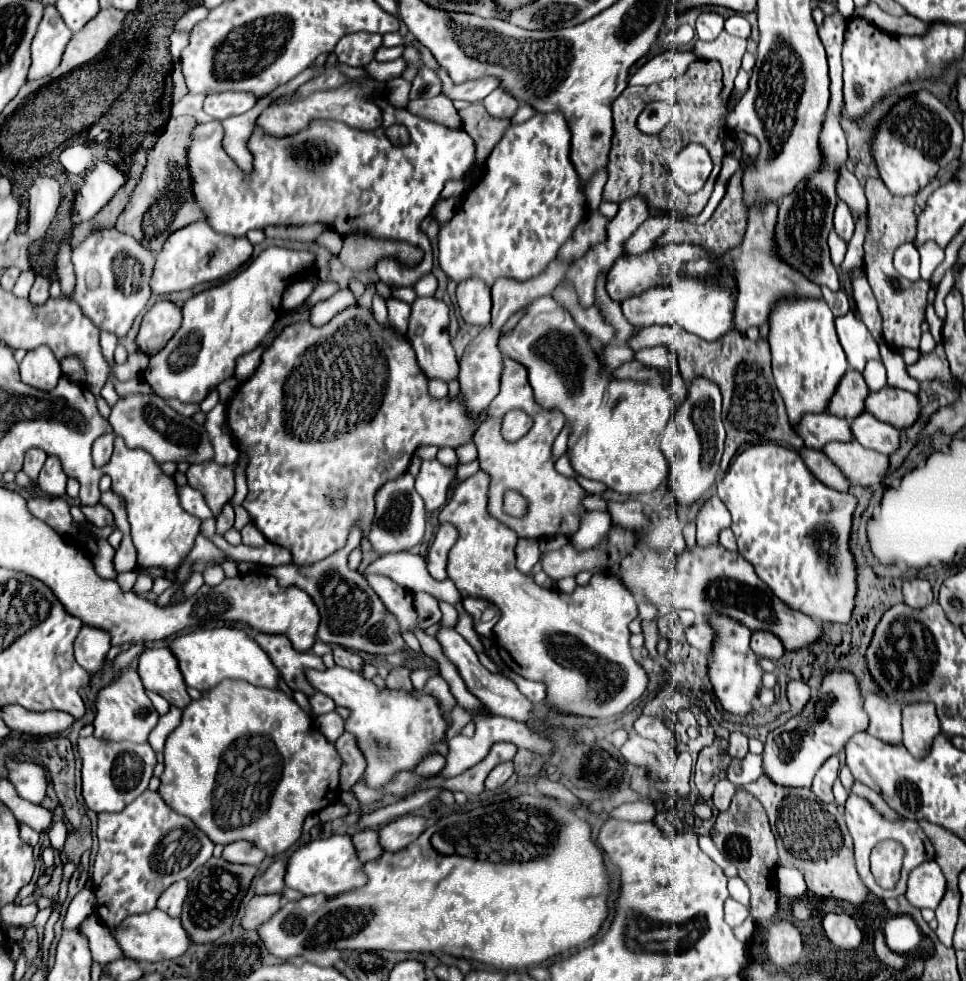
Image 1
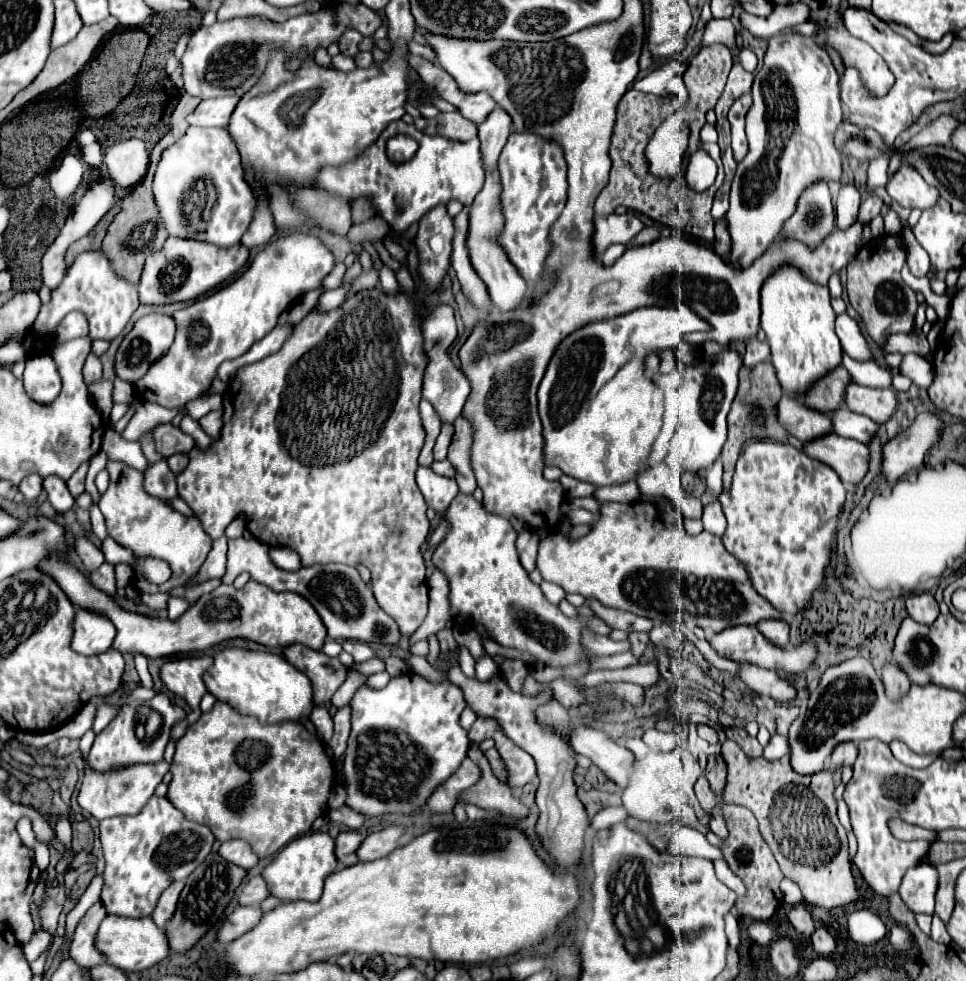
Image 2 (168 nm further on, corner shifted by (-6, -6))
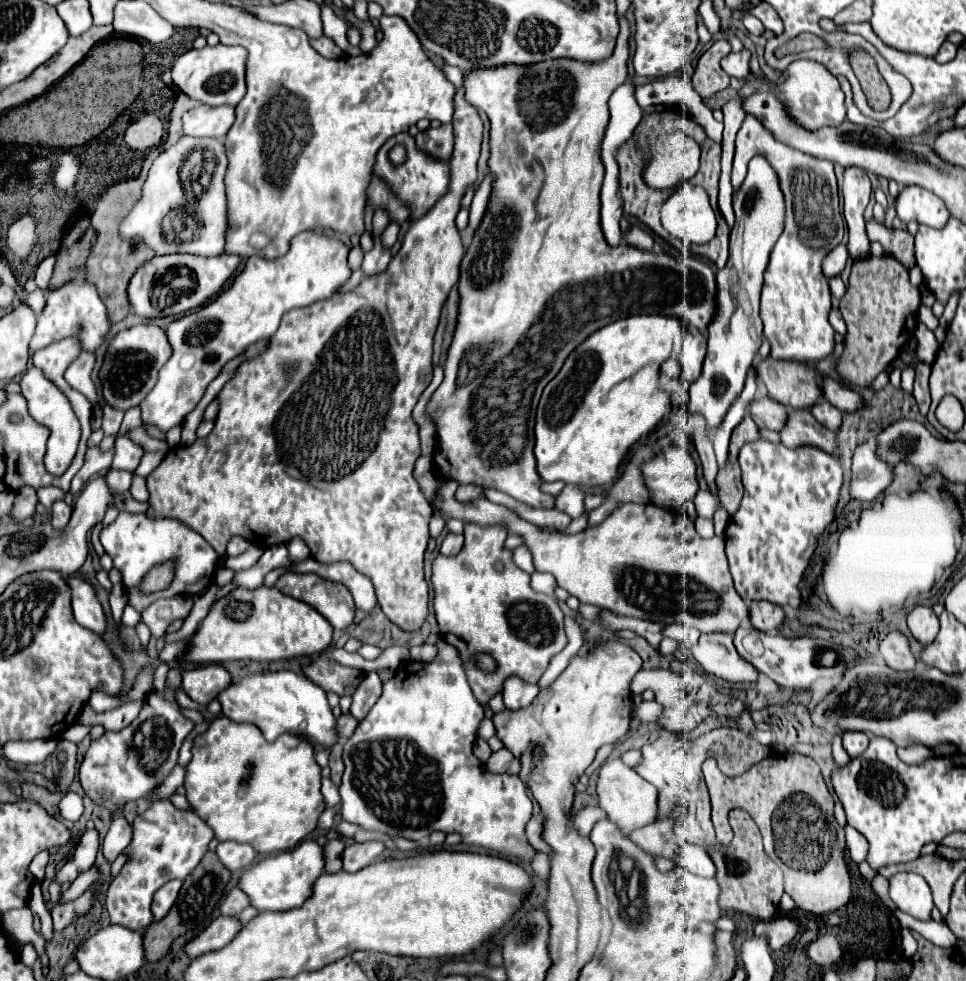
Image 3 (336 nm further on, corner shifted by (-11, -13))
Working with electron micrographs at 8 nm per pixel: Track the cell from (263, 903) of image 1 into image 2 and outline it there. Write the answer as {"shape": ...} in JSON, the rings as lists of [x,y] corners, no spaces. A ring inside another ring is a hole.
{"shape":[[[237,906],[221,924],[221,928],[217,930],[217,942],[221,944],[229,944],[233,940],[237,940],[239,936],[243,936],[245,932],[249,932],[253,926],[257,926],[257,922],[261,920],[263,912],[255,906]]]}

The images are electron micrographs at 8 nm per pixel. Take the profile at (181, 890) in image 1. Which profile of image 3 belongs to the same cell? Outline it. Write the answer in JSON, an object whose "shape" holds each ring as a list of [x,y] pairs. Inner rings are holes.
{"shape":[[[168,881],[166,885],[162,885],[158,891],[156,891],[156,897],[154,897],[154,903],[152,903],[152,913],[154,913],[154,919],[160,921],[168,915],[168,911],[172,909],[176,897],[178,897],[178,891],[182,887],[182,881]]]}

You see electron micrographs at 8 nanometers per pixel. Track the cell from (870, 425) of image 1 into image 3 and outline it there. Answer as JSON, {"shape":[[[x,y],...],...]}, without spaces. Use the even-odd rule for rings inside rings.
{"shape":[[[822,399],[822,401],[818,401],[818,405],[814,405],[812,409],[810,409],[810,413],[824,425],[824,427],[828,427],[828,429],[832,429],[832,431],[840,431],[842,429],[842,411],[840,409],[836,409],[836,407],[832,407],[826,399]]]}

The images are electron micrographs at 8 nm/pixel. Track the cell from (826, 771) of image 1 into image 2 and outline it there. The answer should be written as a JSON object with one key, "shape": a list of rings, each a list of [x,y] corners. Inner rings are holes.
{"shape":[[[839,742],[831,754],[831,766],[841,768],[841,764],[853,764],[857,758],[857,744],[855,742]]]}

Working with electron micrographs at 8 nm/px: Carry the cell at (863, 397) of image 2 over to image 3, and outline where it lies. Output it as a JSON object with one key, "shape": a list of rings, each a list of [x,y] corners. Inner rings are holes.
{"shape":[[[826,377],[822,383],[822,389],[824,389],[824,399],[828,399],[834,407],[838,407],[844,413],[856,413],[866,407],[864,397],[858,395],[856,391],[848,389],[842,381],[834,381],[834,379]]]}

